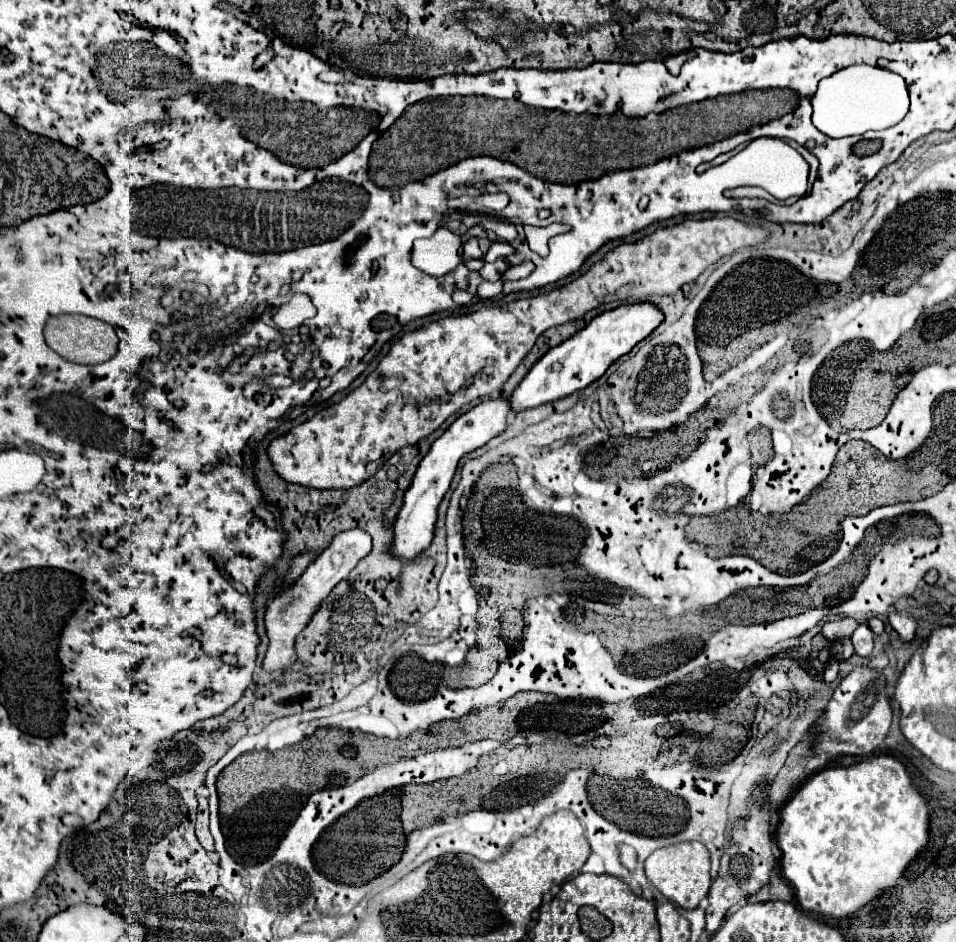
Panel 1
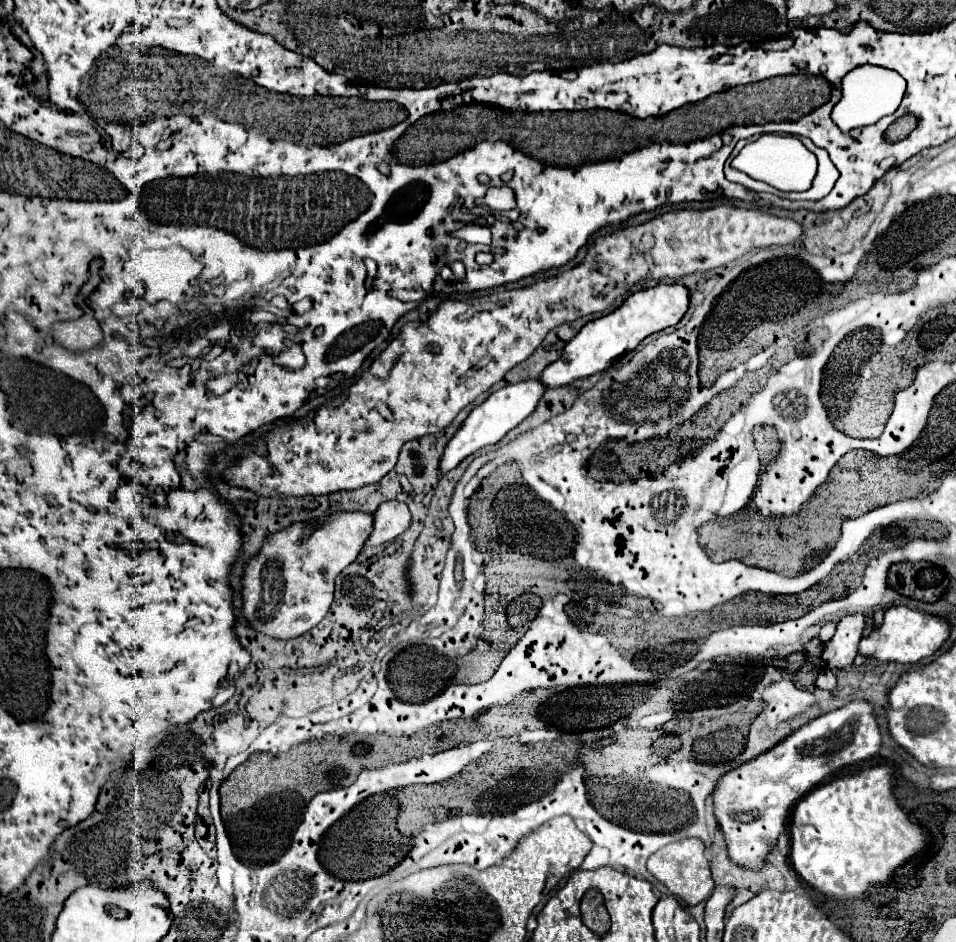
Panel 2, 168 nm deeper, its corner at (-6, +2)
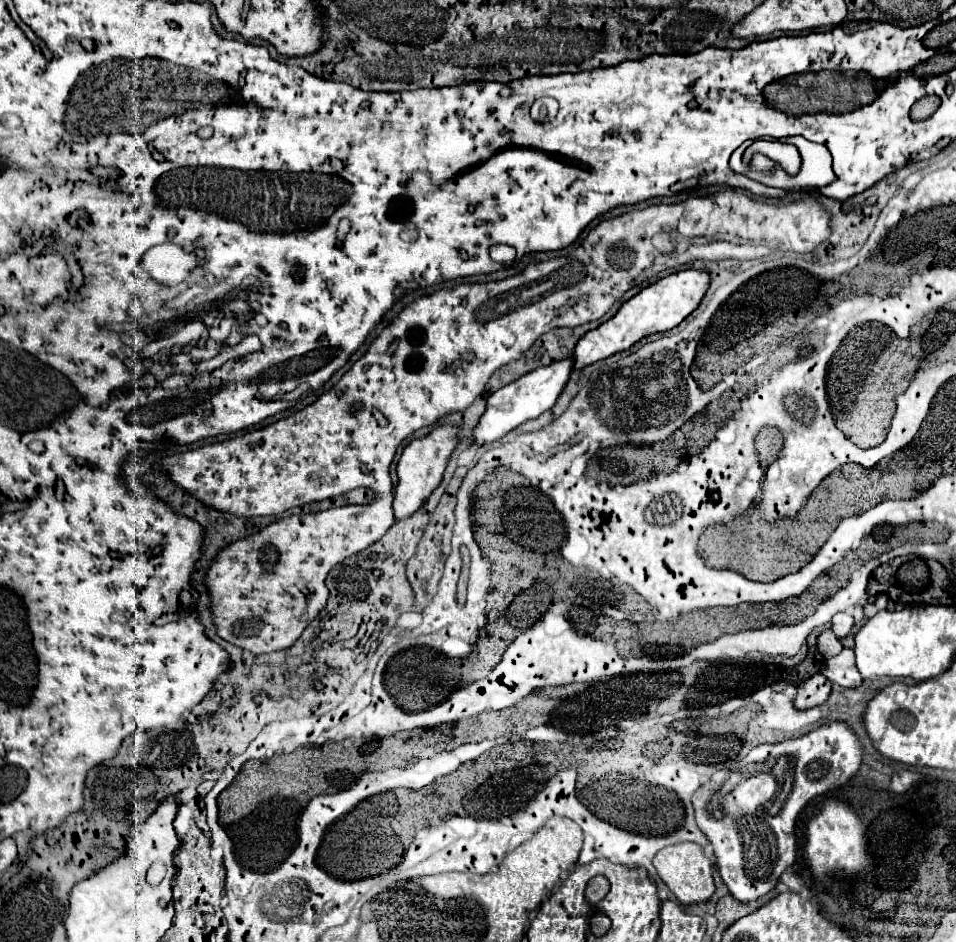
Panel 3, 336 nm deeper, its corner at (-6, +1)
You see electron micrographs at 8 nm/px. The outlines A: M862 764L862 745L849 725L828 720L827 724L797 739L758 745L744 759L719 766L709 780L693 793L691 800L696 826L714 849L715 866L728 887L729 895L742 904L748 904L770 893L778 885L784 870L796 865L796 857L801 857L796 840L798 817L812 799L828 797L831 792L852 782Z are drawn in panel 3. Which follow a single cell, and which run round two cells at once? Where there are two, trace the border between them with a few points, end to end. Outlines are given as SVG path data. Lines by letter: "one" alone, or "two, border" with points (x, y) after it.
A: one

